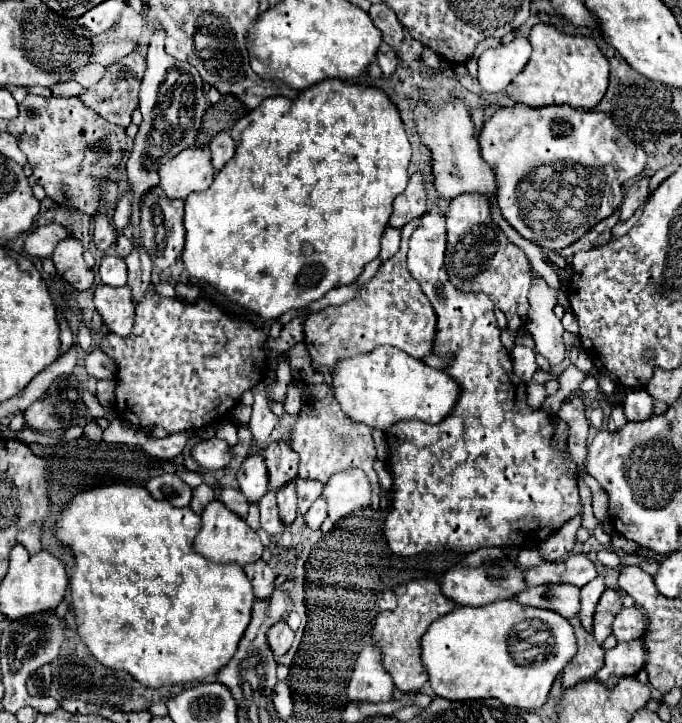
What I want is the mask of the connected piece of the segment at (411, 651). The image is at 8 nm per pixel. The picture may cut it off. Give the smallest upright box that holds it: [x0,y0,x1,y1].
[375,580,455,692]

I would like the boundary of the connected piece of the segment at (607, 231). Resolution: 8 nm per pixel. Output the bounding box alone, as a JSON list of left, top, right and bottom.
[561,210,619,258]

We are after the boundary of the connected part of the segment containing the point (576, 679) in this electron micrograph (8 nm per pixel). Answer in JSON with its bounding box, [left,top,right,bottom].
[561,617,605,688]

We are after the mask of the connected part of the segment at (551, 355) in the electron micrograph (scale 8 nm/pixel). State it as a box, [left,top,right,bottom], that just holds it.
[527,278,565,366]

